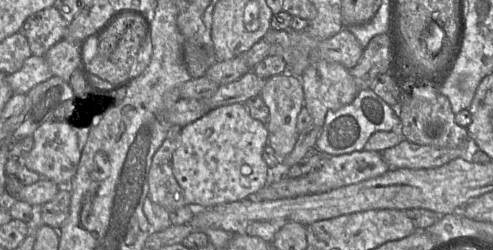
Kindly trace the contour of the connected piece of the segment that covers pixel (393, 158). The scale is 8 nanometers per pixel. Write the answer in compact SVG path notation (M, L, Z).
M471 138L467 143L467 155L461 149L418 145L403 139L398 145L381 152L381 156L392 170L430 169L441 167L459 156L471 157L476 149L477 145Z

